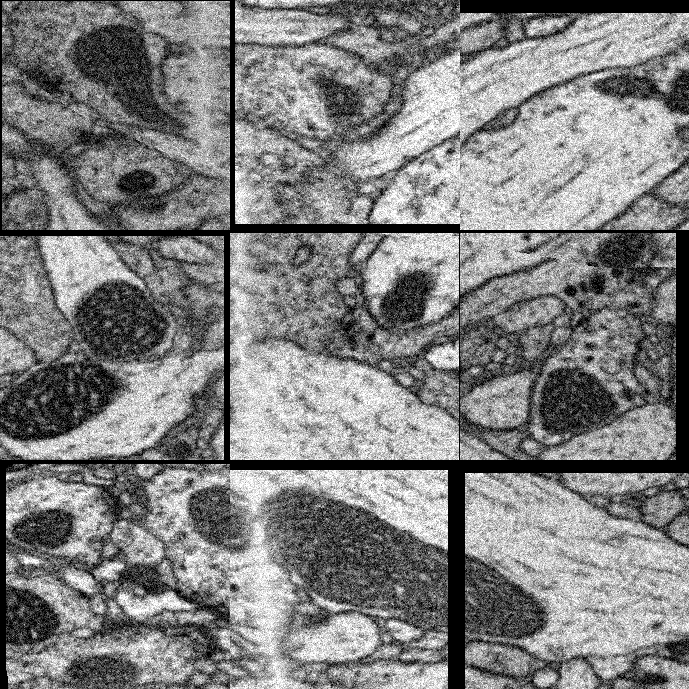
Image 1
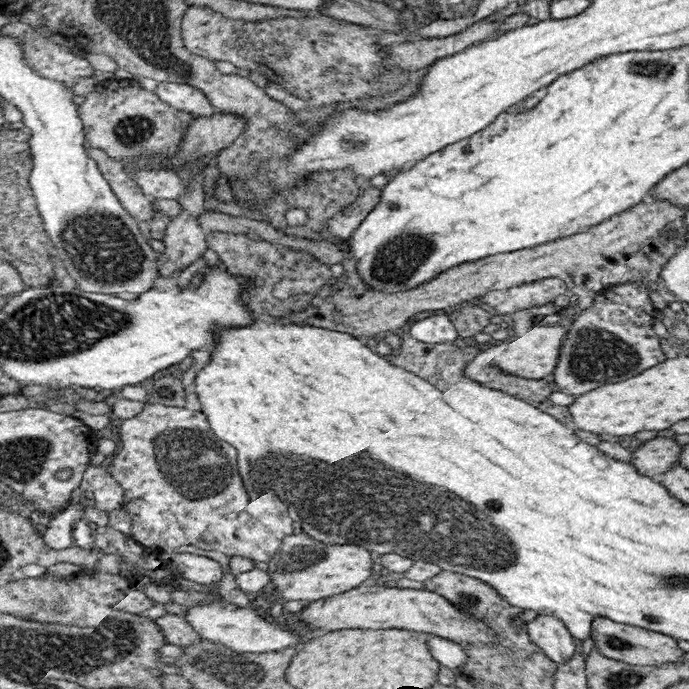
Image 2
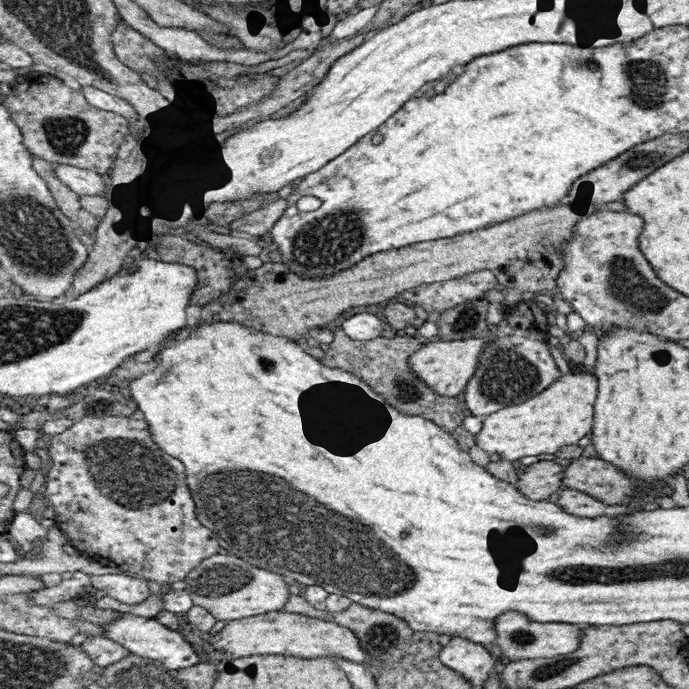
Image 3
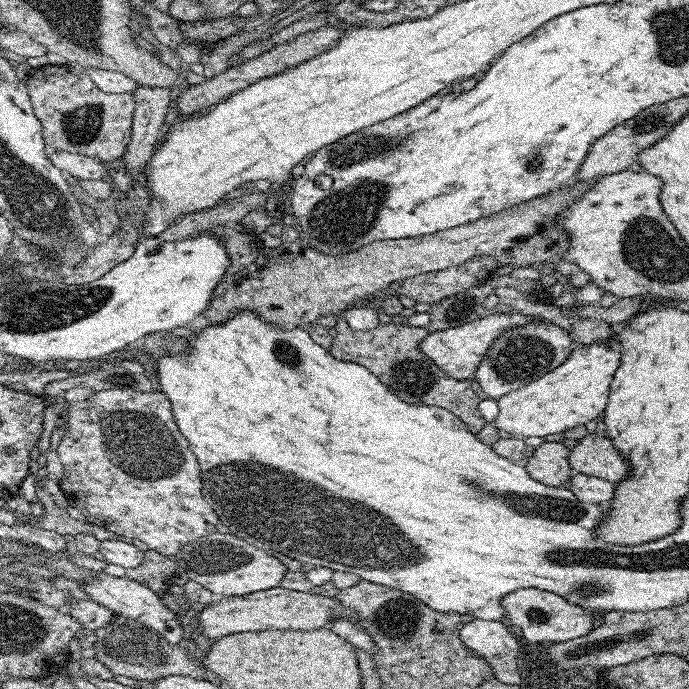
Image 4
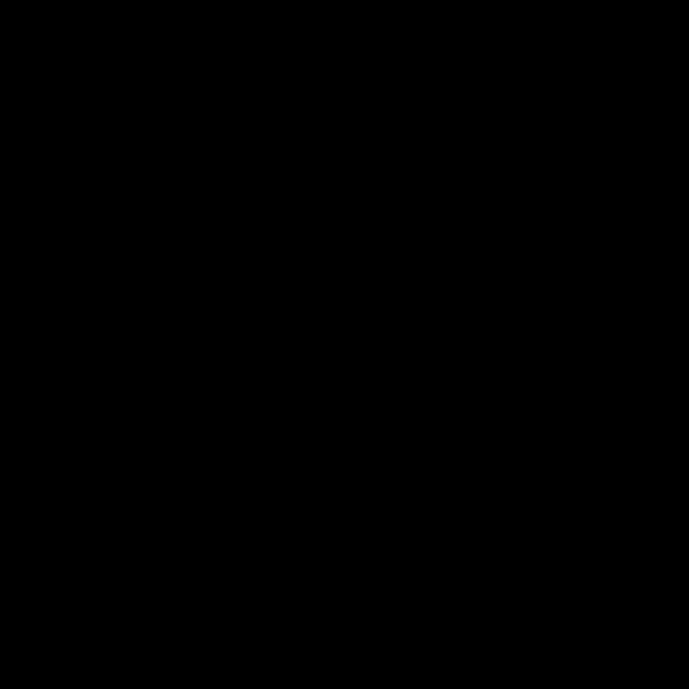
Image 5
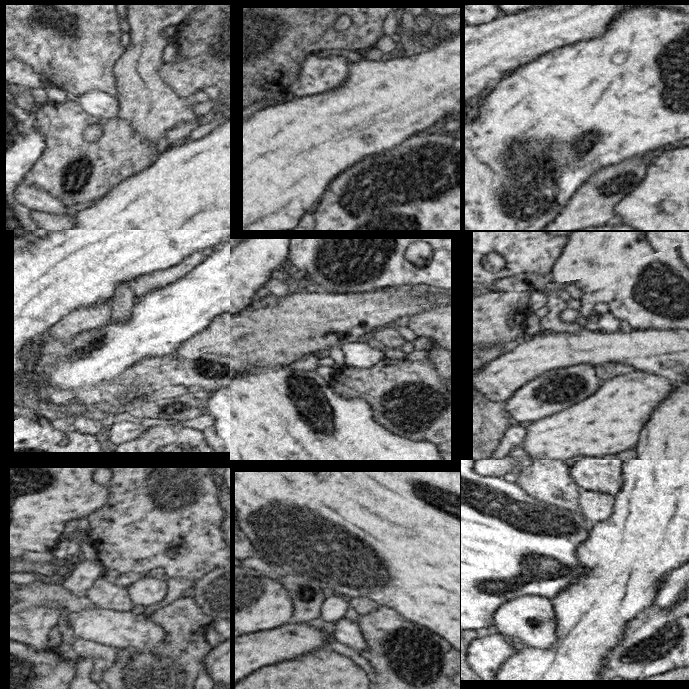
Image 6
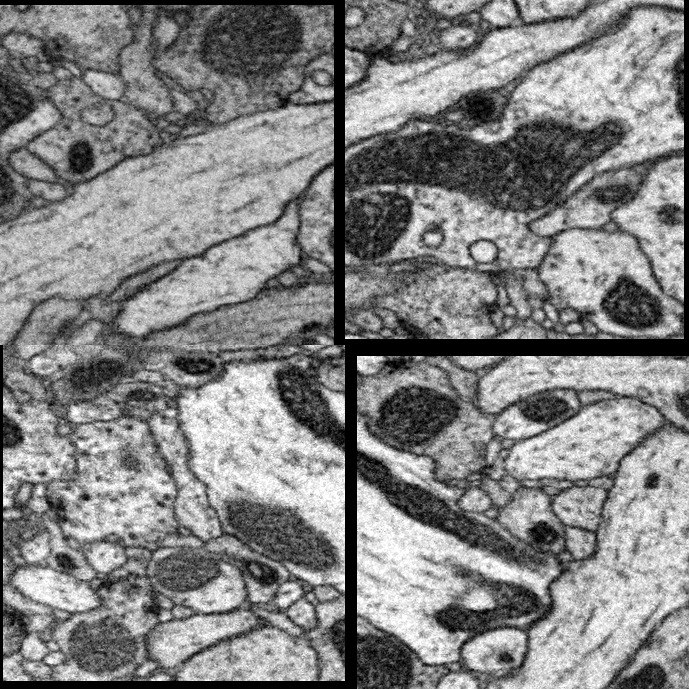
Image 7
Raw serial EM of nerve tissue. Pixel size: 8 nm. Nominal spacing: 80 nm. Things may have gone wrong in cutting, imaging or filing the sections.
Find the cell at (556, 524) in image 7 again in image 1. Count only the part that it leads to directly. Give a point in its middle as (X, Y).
(660, 510)

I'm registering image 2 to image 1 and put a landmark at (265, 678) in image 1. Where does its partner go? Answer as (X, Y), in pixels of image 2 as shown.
(251, 608)

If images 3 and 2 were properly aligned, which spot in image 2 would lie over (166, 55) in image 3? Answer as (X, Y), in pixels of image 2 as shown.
(232, 27)

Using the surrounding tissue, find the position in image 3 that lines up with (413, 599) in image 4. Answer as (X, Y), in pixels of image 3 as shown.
(392, 623)

